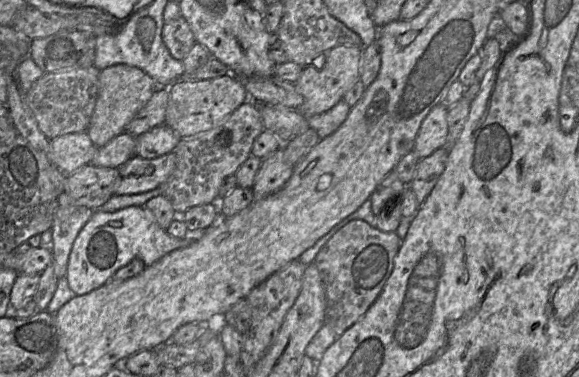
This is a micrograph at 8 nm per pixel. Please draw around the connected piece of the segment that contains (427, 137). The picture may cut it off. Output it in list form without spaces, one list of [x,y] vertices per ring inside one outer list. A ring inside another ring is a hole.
[[[438,104],[422,121],[413,149],[421,159],[449,146],[447,113],[448,108]]]

